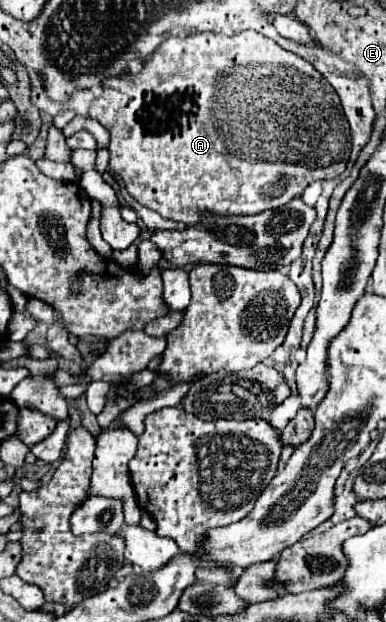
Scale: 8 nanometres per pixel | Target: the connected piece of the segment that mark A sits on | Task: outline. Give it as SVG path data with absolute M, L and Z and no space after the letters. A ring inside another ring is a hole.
M242 31L234 35L224 33L196 33L188 37L168 37L152 55L144 61L142 69L132 75L130 71L120 75L110 75L102 81L102 91L90 103L88 115L100 121L110 131L110 171L116 173L128 193L142 203L144 207L160 213L164 219L172 219L192 227L202 221L206 213L226 217L226 215L256 215L268 209L278 209L292 201L294 197L302 195L302 191L318 179L334 179L340 177L346 169L350 157L350 125L342 111L338 93L332 85L302 57L282 49L272 39L256 33L256 31Z

